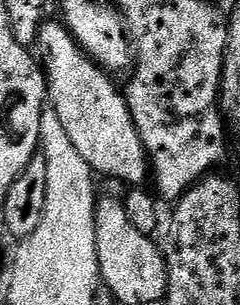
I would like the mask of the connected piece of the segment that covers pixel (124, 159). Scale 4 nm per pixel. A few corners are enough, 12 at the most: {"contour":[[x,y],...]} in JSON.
{"contour":[[64,21],[35,46],[48,101],[94,175],[140,187],[125,95]]}

